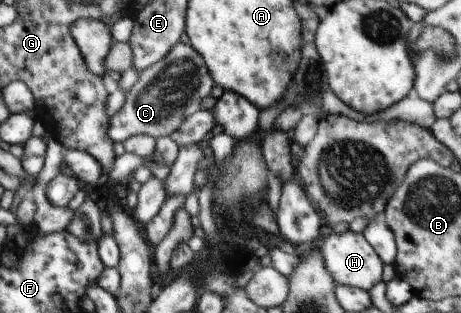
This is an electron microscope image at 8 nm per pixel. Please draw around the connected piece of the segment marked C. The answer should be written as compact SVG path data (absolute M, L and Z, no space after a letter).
M179 42L166 56L162 57L162 60L139 73L138 80L132 86L132 90L125 94L124 105L112 118L109 118L108 136L113 143L123 143L127 138L140 134L150 134L155 139L168 136L182 126L185 118L200 110L200 103L206 96L210 96L214 86L214 81L202 56L192 48L192 45L188 46L188 44Z

